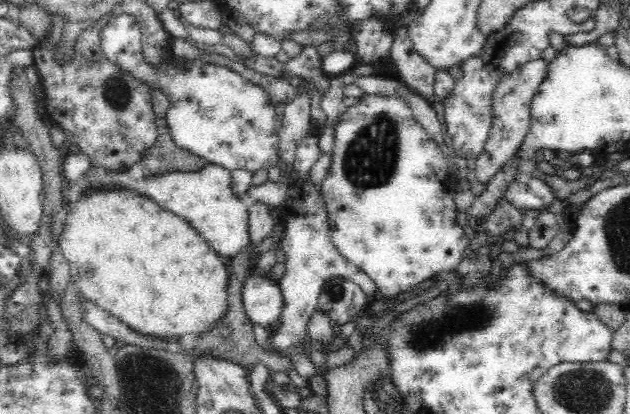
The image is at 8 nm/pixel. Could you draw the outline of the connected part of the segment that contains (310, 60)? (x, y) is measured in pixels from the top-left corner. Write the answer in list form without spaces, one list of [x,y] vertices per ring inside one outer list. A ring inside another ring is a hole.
[[[315,46],[303,47],[299,56],[296,55],[287,64],[284,64],[284,73],[281,76],[283,77],[286,74],[291,77],[301,76],[305,81],[314,82],[322,96],[330,85],[331,77],[323,72],[322,58]]]

